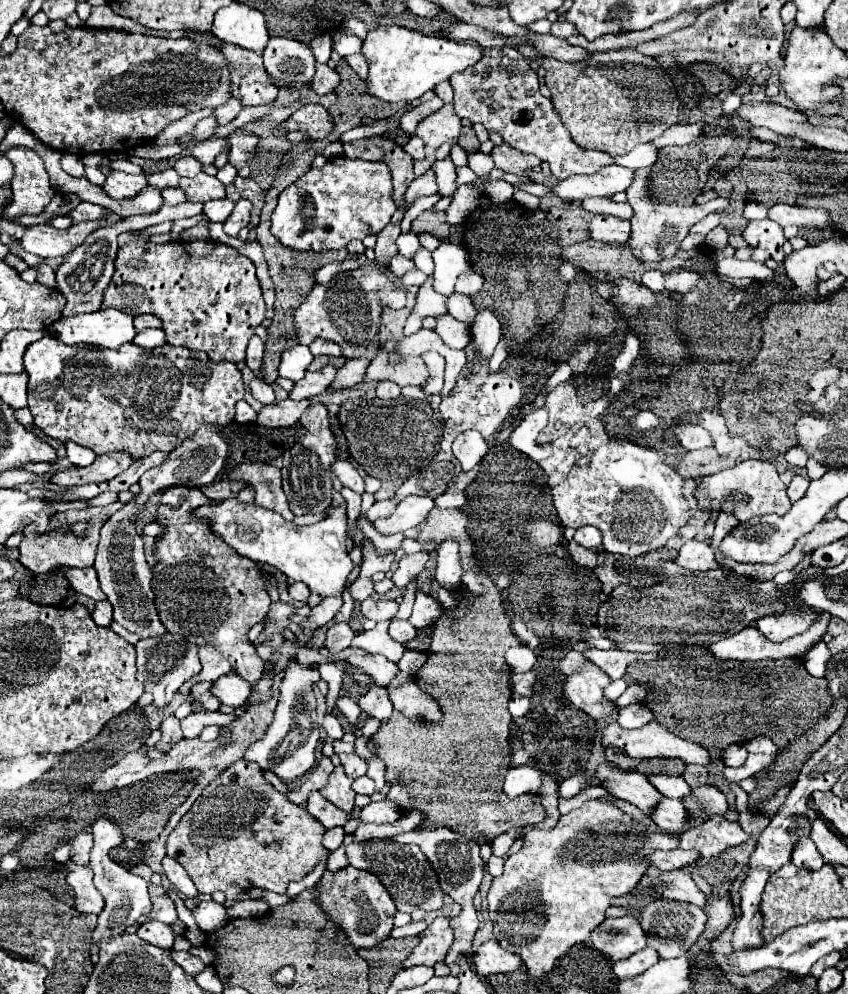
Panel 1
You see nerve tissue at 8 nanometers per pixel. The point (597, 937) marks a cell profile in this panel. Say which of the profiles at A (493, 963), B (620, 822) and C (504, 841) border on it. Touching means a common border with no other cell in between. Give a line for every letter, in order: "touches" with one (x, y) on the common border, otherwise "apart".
A: apart
B: touches (594, 928)
C: apart

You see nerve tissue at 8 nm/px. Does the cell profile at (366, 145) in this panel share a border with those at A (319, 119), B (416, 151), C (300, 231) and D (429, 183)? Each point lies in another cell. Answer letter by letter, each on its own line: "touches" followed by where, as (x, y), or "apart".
A: apart
B: touches (408, 154)
C: touches (385, 166)
D: touches (405, 192)

